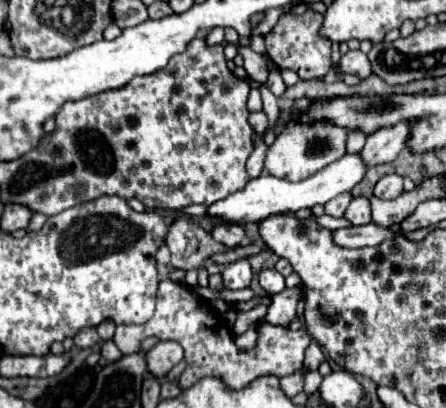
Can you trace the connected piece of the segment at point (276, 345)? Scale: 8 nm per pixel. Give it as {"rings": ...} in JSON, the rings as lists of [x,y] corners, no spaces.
{"rings":[[[161,281],[159,283],[159,293],[157,293],[157,309],[155,315],[141,325],[127,325],[127,327],[117,327],[115,331],[115,345],[123,355],[137,353],[139,345],[145,337],[155,335],[157,339],[171,339],[177,341],[185,349],[185,371],[179,377],[179,387],[187,389],[195,381],[199,381],[205,375],[215,375],[225,385],[231,389],[243,389],[249,385],[253,379],[261,375],[277,375],[277,377],[287,377],[293,375],[301,369],[303,359],[305,359],[305,349],[311,343],[311,337],[305,329],[291,331],[281,325],[271,325],[271,323],[259,323],[257,327],[257,345],[253,349],[239,349],[235,345],[235,335],[231,329],[221,321],[209,307],[203,303],[197,293],[185,285],[185,283],[175,283],[175,281]]]}

